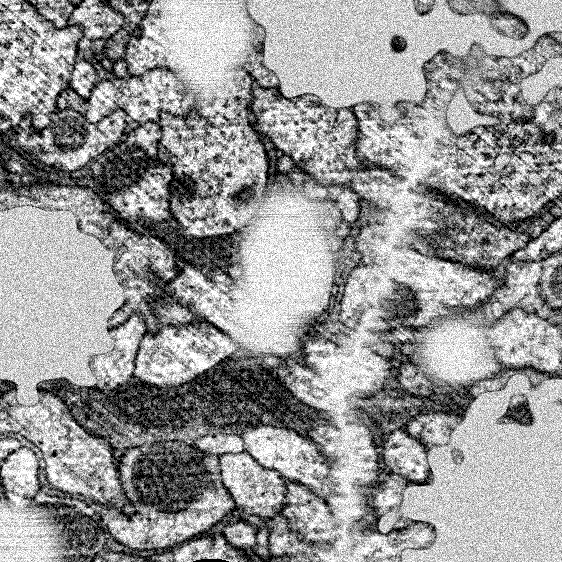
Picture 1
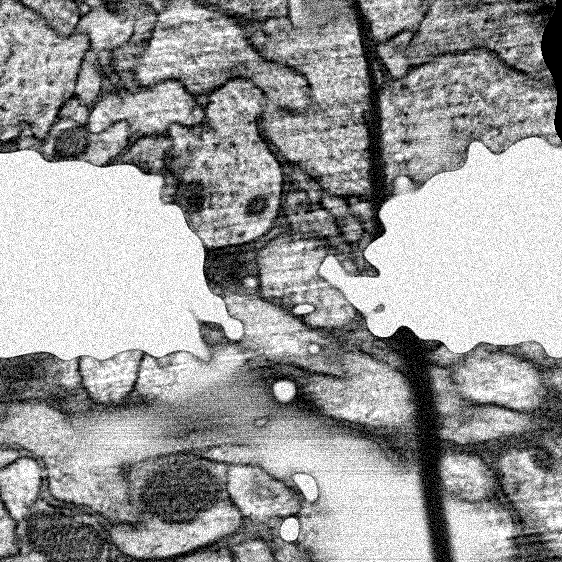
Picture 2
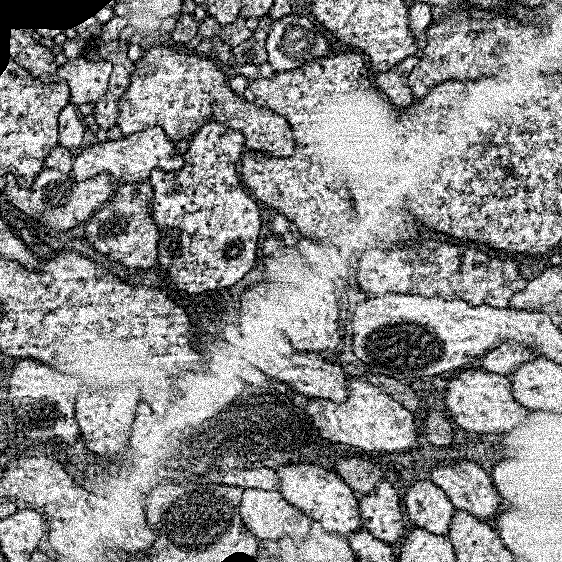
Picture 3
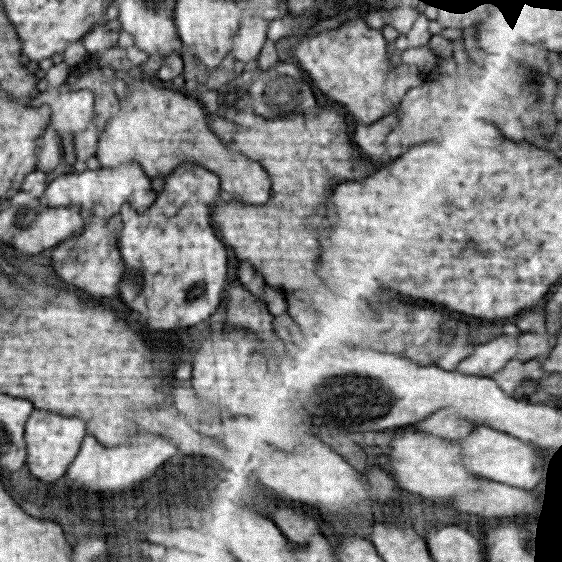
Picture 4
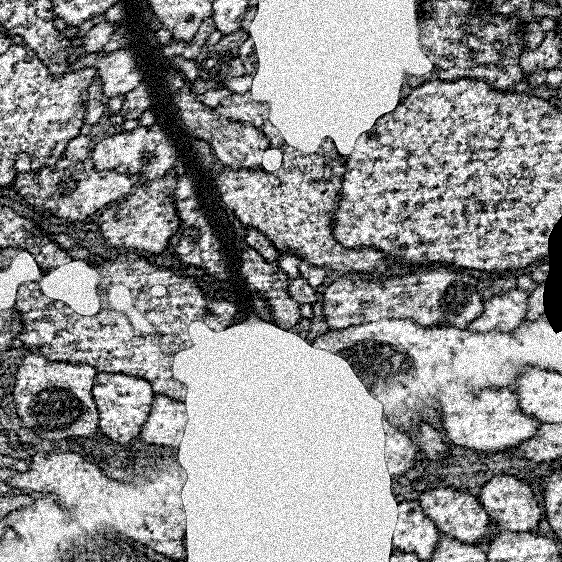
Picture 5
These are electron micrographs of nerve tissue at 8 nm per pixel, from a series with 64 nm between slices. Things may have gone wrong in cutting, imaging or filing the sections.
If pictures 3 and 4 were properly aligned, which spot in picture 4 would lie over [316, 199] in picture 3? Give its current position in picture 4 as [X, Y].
[284, 247]

